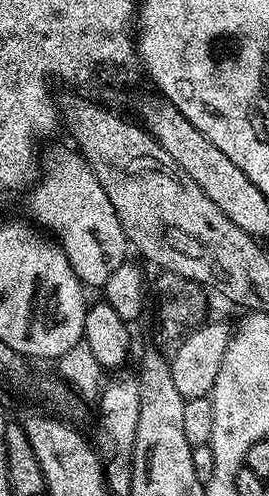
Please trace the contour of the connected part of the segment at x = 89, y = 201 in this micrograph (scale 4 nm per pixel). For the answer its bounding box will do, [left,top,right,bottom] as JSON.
[26,149,129,288]

